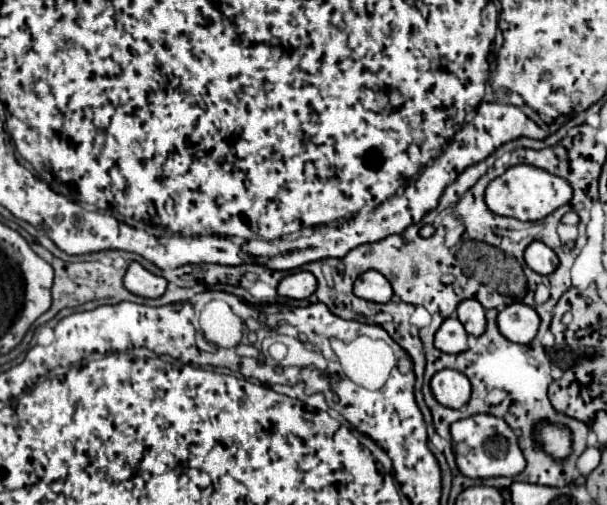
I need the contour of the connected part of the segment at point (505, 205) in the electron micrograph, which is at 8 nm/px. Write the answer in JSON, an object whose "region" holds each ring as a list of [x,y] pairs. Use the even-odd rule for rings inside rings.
{"region":[[[515,165],[487,185],[485,203],[495,215],[515,217],[519,221],[539,221],[553,213],[557,207],[565,205],[571,199],[571,195],[573,191],[565,179],[537,169],[533,165]]]}

